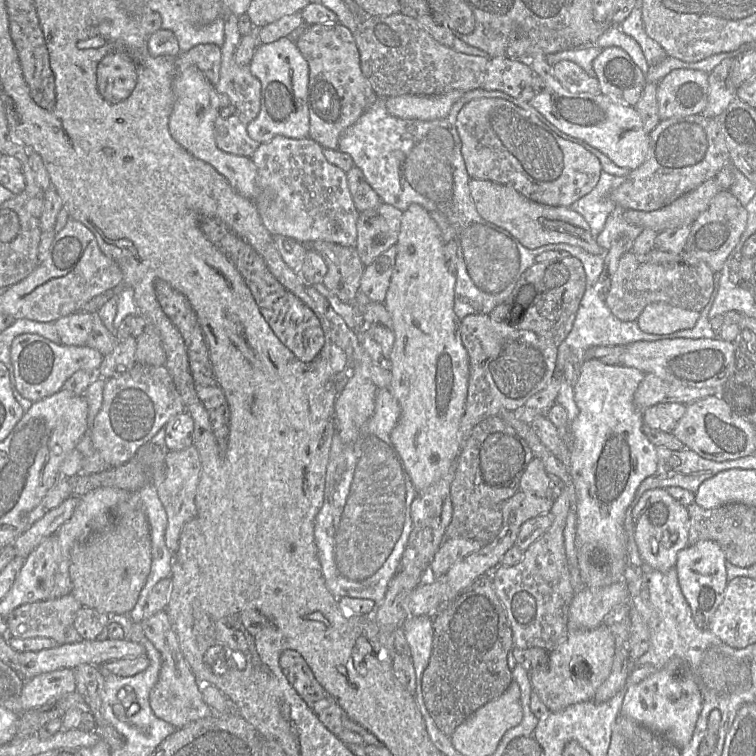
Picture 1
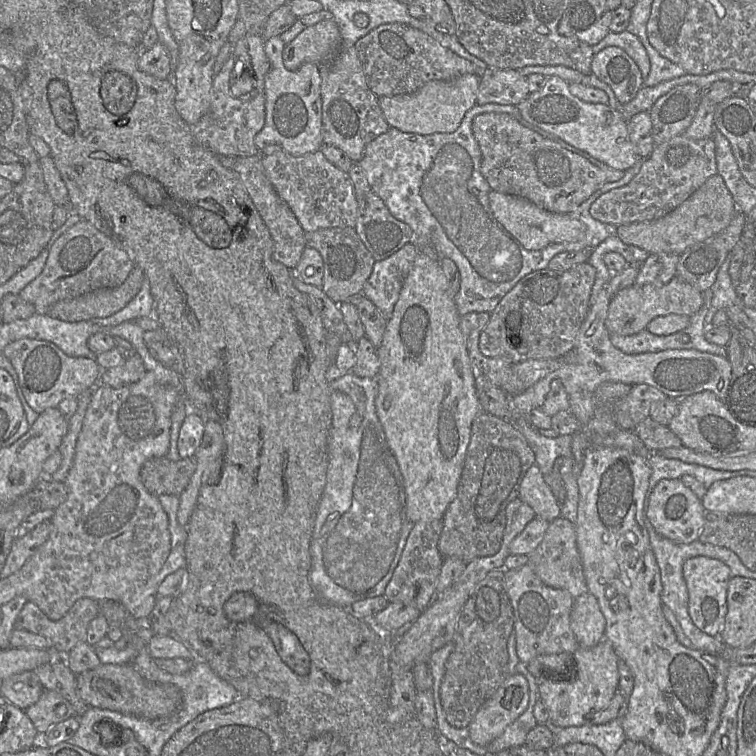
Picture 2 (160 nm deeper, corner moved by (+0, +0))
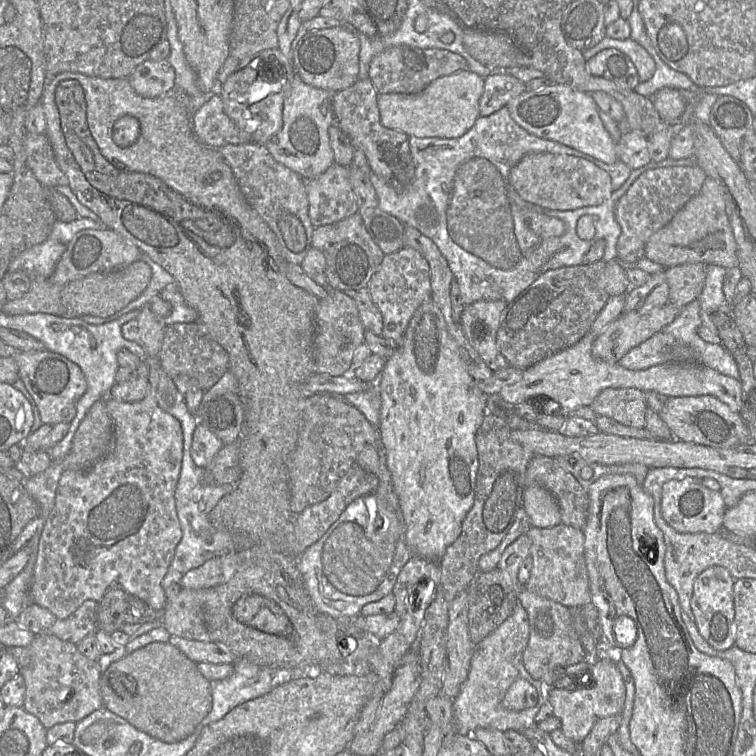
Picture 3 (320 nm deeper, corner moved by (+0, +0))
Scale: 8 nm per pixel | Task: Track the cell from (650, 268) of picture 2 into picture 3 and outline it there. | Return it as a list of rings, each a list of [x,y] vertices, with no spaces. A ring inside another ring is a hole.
[[[665,272],[650,274],[645,284],[631,287],[626,293],[623,313],[647,313],[669,302],[669,286]]]

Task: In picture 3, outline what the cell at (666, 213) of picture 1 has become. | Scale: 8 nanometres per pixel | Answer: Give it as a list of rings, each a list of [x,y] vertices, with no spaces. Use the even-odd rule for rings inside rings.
[[[707,177],[699,193],[668,224],[651,235],[645,245],[645,256],[665,268],[695,262],[726,269],[739,266],[738,247],[726,212],[725,187]]]

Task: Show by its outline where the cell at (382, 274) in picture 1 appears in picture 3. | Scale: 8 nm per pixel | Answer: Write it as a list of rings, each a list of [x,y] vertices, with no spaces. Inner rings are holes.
[[[404,246],[384,256],[379,268],[371,276],[367,290],[382,315],[383,329],[379,336],[397,347],[415,311],[431,299],[429,264],[418,250]]]

